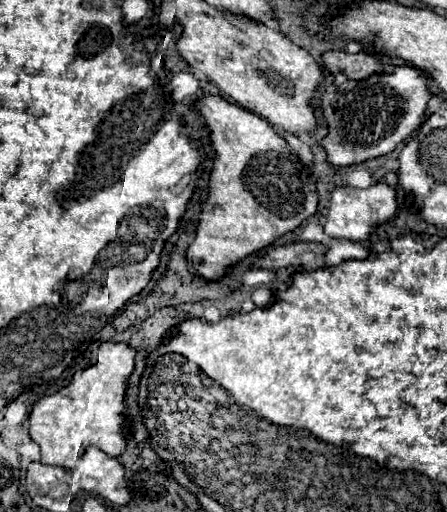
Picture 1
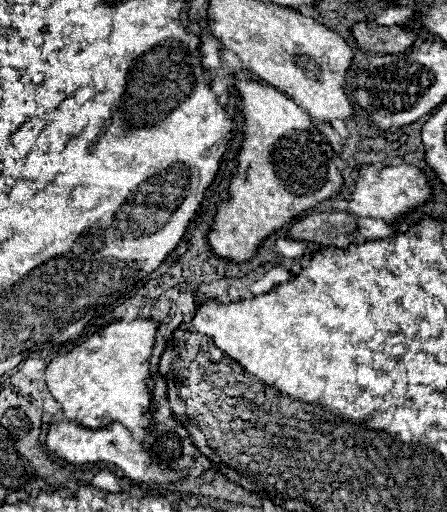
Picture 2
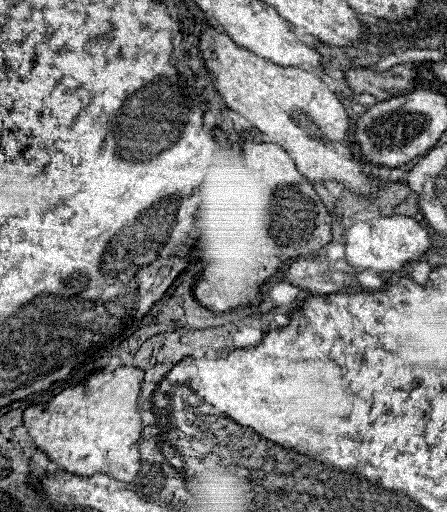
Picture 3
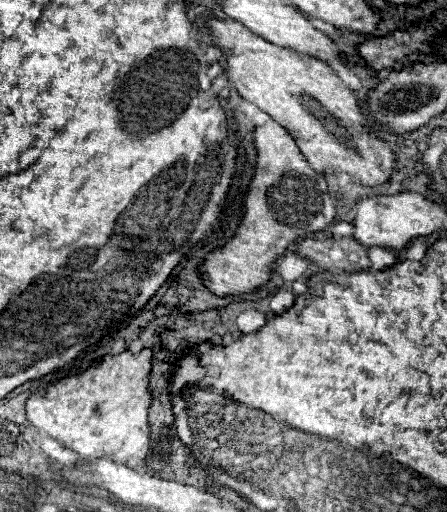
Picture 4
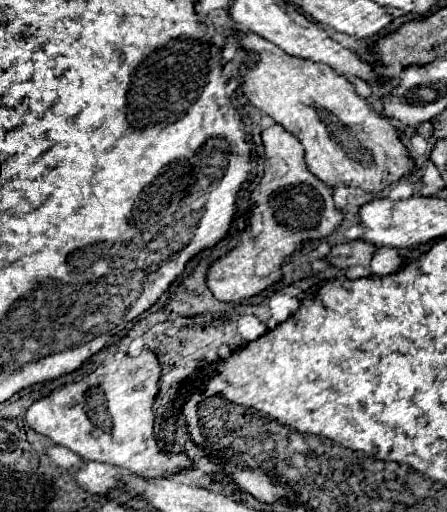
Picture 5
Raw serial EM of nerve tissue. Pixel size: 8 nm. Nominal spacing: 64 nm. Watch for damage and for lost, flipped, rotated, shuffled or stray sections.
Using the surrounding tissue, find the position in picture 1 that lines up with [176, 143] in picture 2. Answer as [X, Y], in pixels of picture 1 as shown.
[157, 171]

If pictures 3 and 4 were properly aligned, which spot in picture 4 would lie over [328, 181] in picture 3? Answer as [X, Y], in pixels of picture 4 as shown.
[326, 156]

